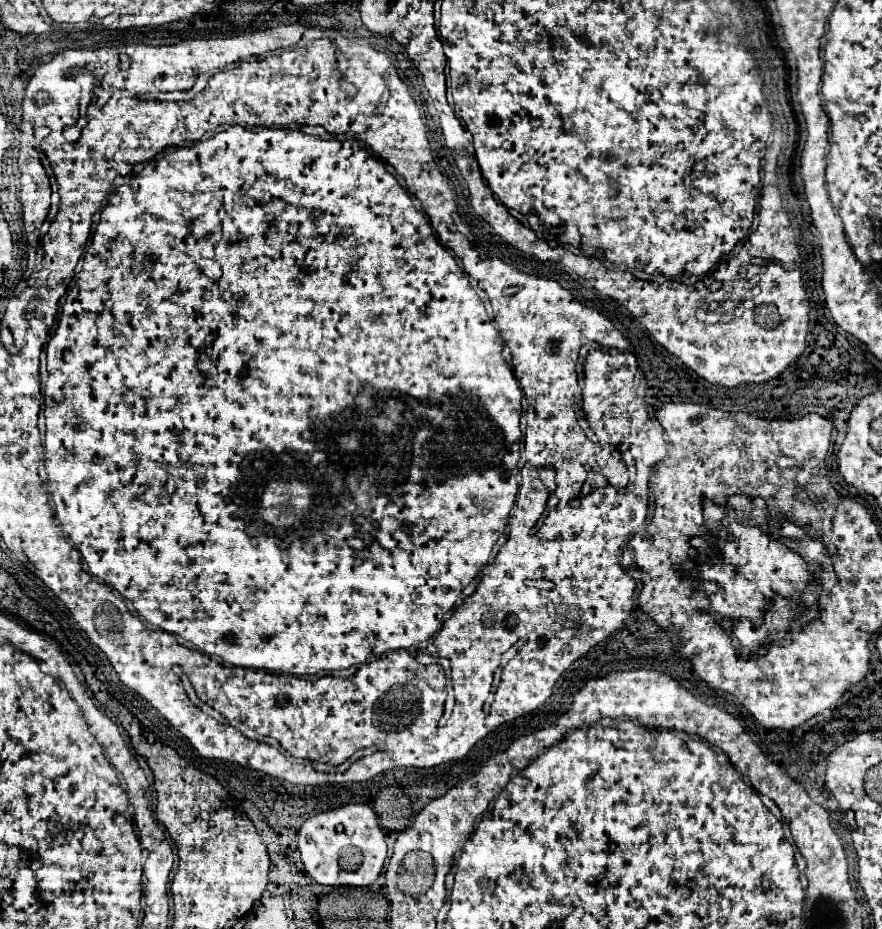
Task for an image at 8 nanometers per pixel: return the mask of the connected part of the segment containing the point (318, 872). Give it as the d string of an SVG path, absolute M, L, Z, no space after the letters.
M346 804L308 818L298 832L298 850L306 872L324 886L370 886L386 860L386 834L368 804Z

